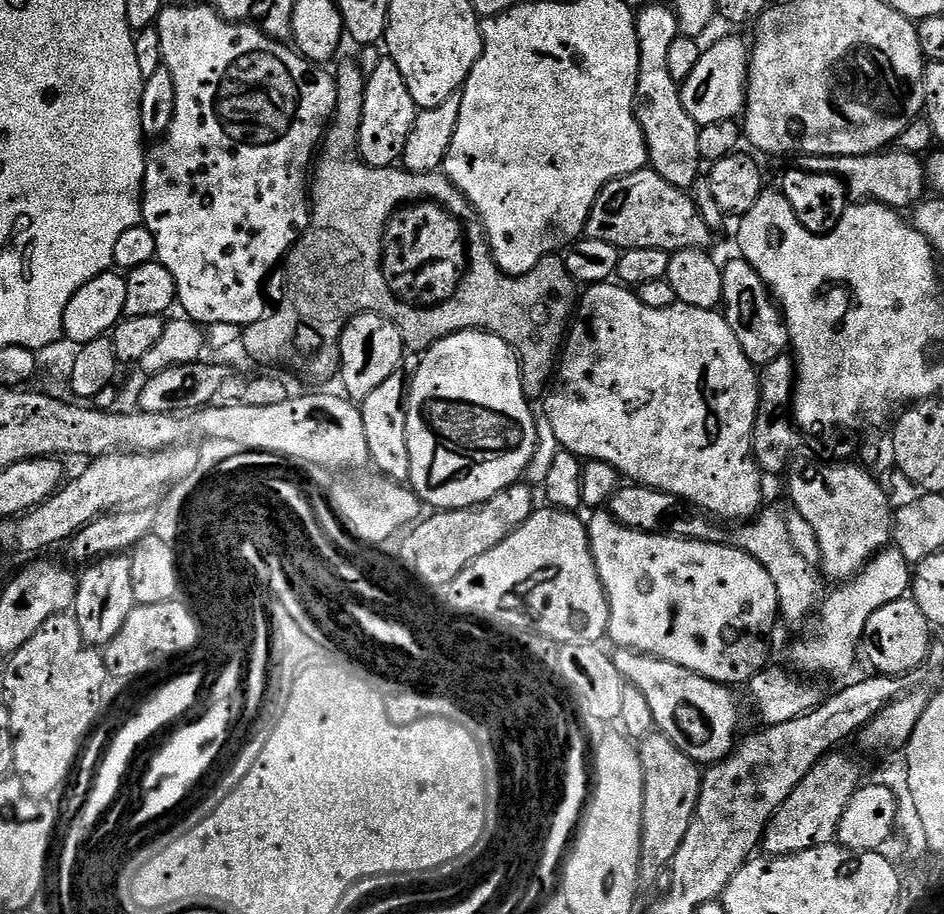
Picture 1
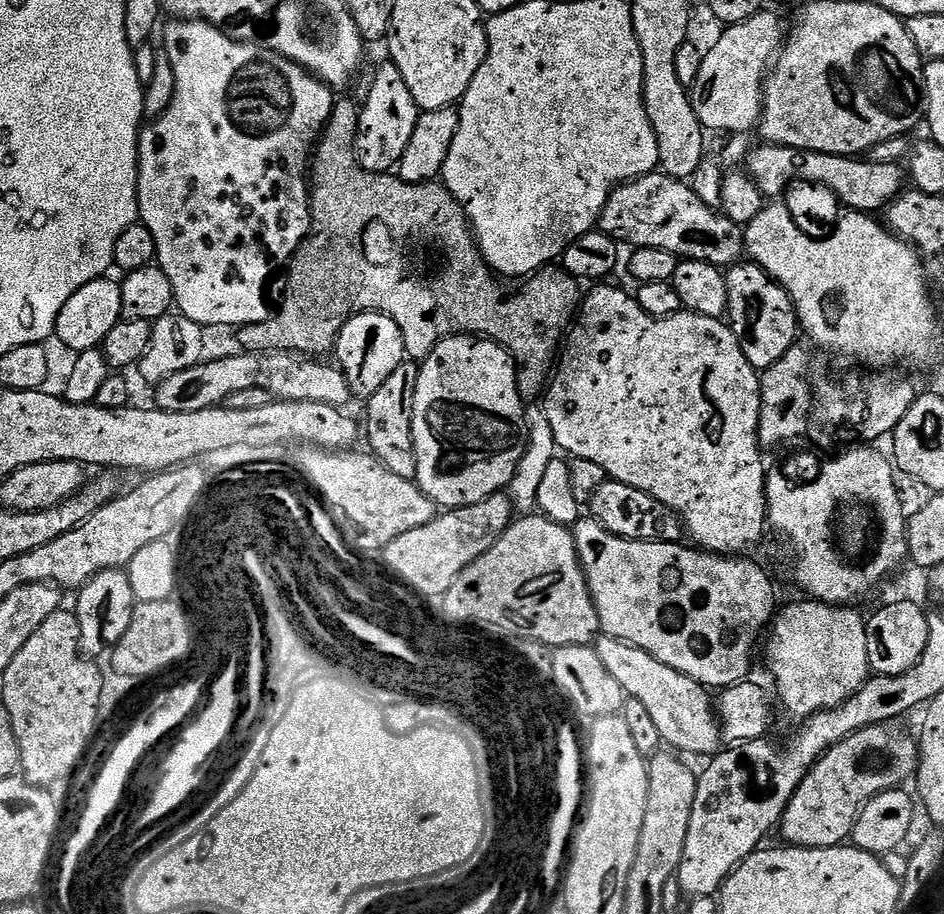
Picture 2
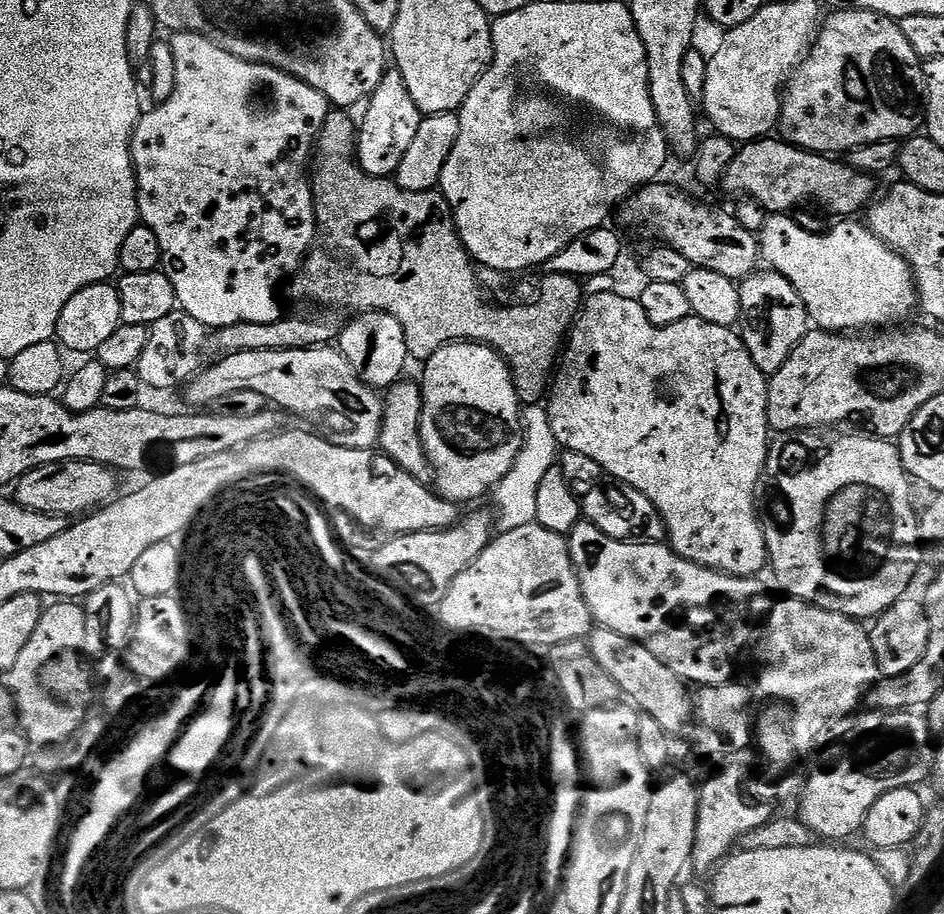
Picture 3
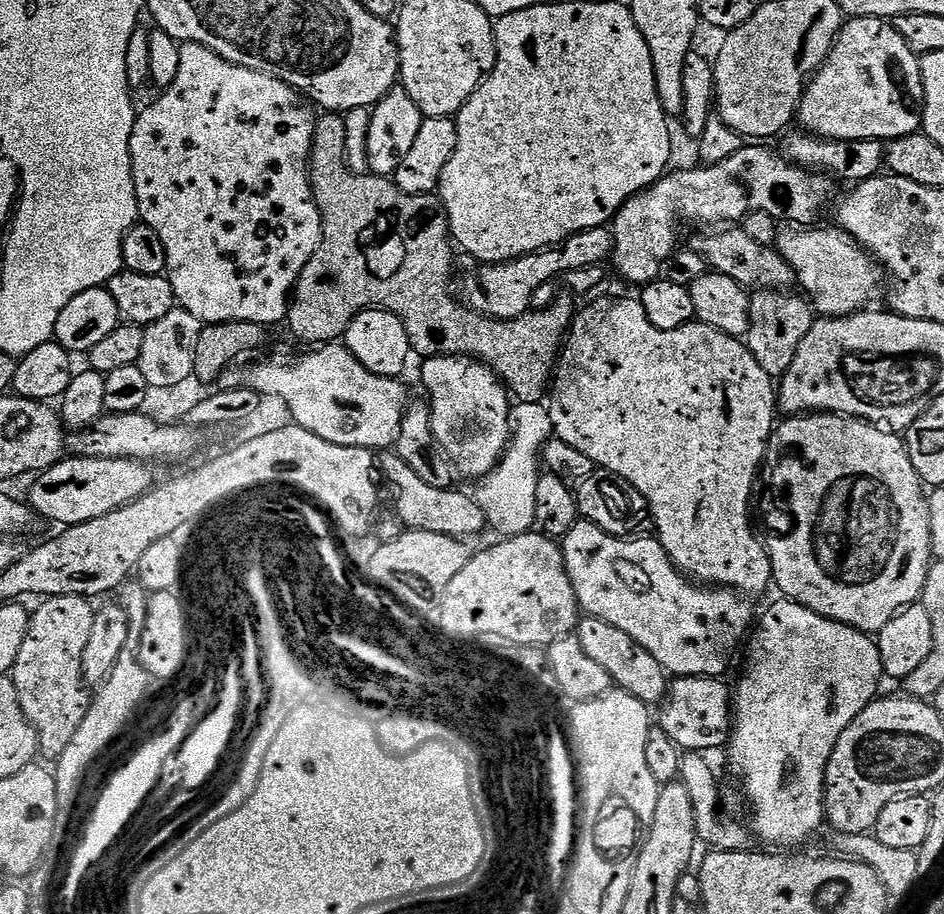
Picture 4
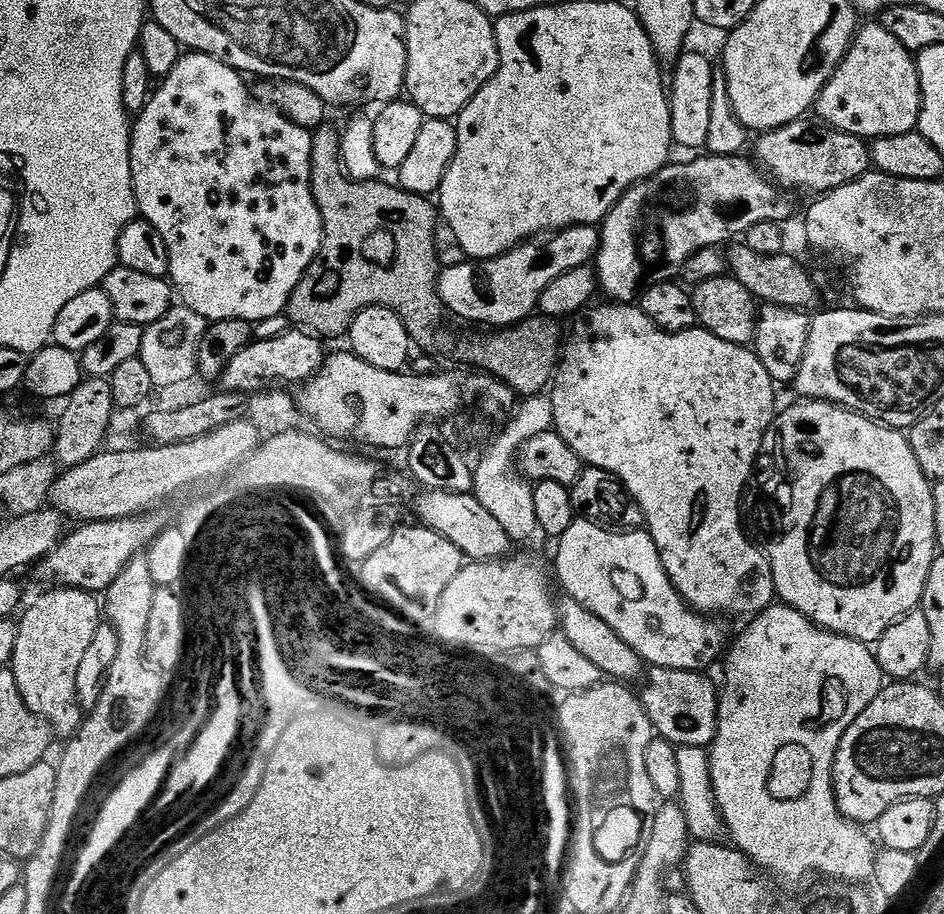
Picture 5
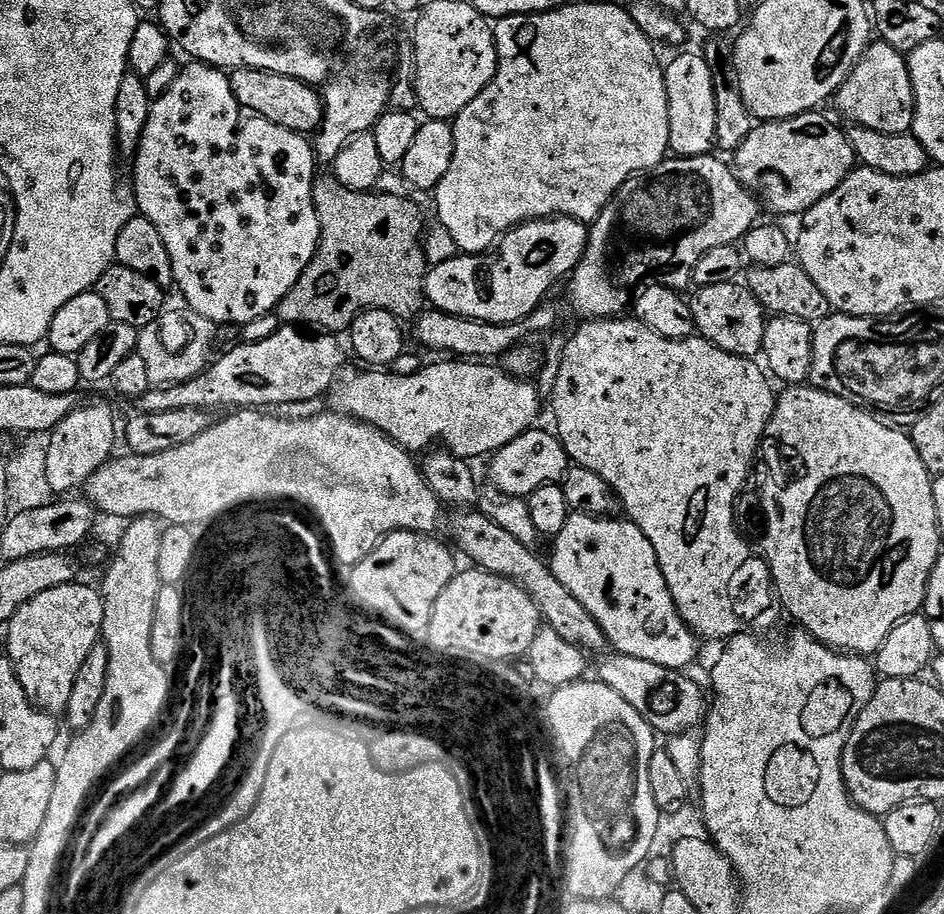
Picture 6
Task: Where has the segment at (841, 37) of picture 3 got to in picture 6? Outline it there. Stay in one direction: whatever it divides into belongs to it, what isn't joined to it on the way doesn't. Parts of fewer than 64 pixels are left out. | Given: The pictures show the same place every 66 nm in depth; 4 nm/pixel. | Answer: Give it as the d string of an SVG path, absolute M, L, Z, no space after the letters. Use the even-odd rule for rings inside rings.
M883 42L869 44L848 75L848 81L836 92L835 104L846 119L852 120L848 122L861 128L886 134L911 132L912 119L916 117L916 95L905 53Z

